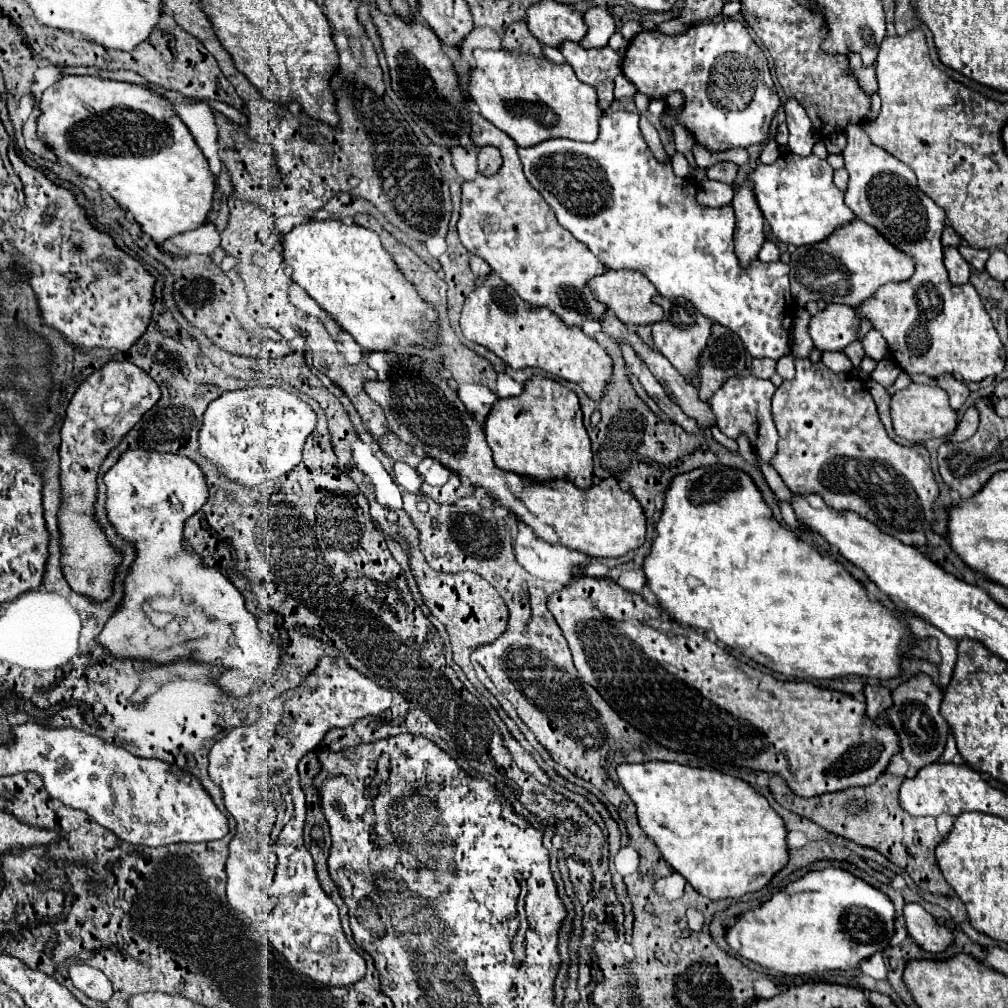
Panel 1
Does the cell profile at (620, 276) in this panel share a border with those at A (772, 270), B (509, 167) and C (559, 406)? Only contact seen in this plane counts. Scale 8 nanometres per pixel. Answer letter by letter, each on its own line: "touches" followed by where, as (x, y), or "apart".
A: touches (637, 271)
B: touches (591, 290)
C: apart

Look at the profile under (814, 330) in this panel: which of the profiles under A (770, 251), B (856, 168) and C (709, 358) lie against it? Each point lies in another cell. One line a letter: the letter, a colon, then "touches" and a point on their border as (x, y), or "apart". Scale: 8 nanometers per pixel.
A: apart
B: touches (856, 315)
C: apart

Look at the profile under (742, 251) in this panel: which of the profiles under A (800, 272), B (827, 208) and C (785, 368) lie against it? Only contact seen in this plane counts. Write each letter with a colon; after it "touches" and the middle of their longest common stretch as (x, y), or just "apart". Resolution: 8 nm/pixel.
A: apart
B: touches (755, 200)
C: apart

